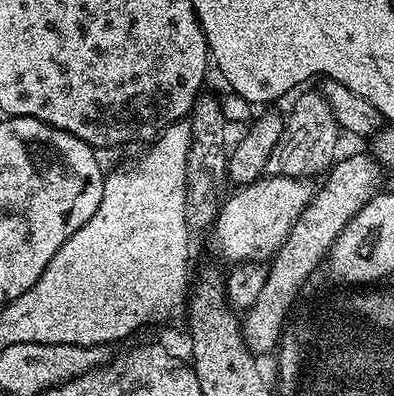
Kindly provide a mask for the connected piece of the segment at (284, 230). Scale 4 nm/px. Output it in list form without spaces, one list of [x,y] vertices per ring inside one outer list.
[[[265,174],[263,177],[256,179],[252,183],[245,183],[235,188],[236,192],[225,201],[224,204],[219,204],[218,212],[214,217],[214,229],[216,225],[216,251],[224,259],[252,259],[248,261],[256,261],[259,255],[271,257],[276,254],[278,248],[282,245],[282,241],[286,241],[286,237],[290,233],[290,229],[294,225],[294,221],[298,221],[298,217],[302,213],[302,209],[306,209],[306,205],[312,200],[314,194],[314,183],[311,178],[305,177],[303,179],[295,179],[294,177],[286,177],[285,175],[269,175]]]

